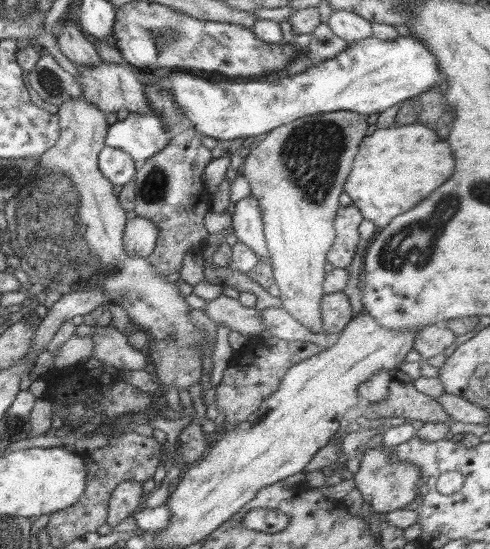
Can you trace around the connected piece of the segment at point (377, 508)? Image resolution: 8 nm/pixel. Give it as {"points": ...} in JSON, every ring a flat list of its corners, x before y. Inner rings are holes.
{"points":[[367,447,360,457,361,464,358,473,352,478,358,483,358,489,374,512,386,515,392,511,402,510,417,498,421,475,412,463,398,461,394,455,386,455,376,447]]}

